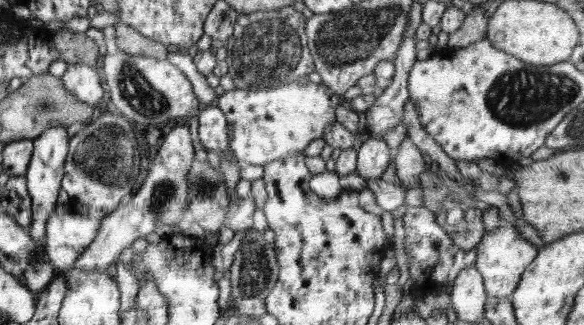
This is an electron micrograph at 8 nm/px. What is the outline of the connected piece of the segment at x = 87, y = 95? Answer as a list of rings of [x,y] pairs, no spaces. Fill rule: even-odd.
[[[84,62],[68,64],[61,77],[64,88],[80,102],[98,105],[104,96],[104,85],[96,67]]]

